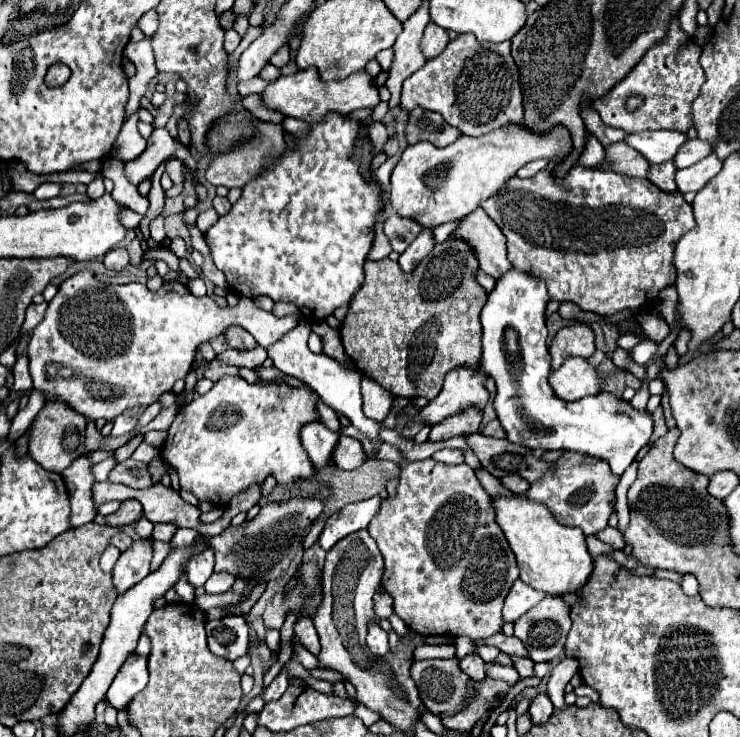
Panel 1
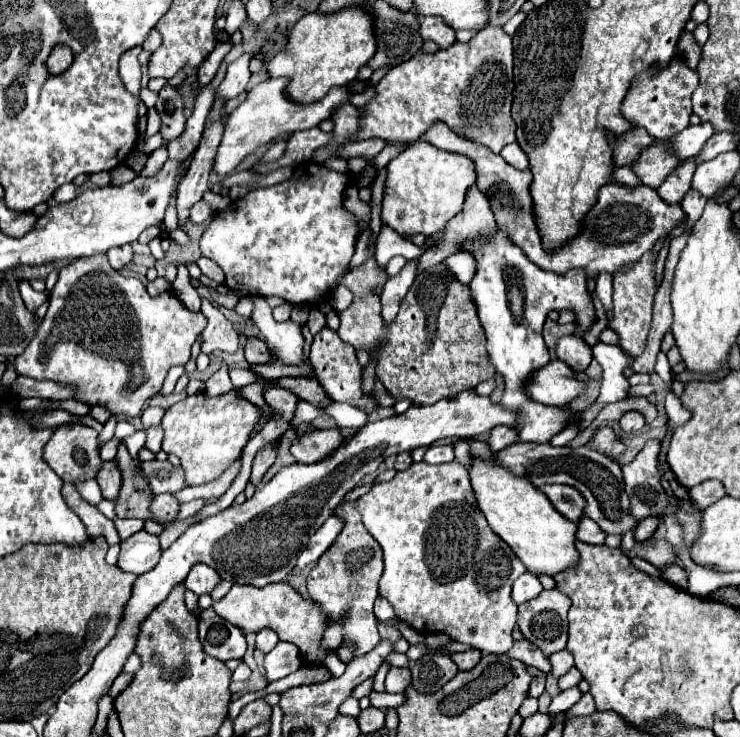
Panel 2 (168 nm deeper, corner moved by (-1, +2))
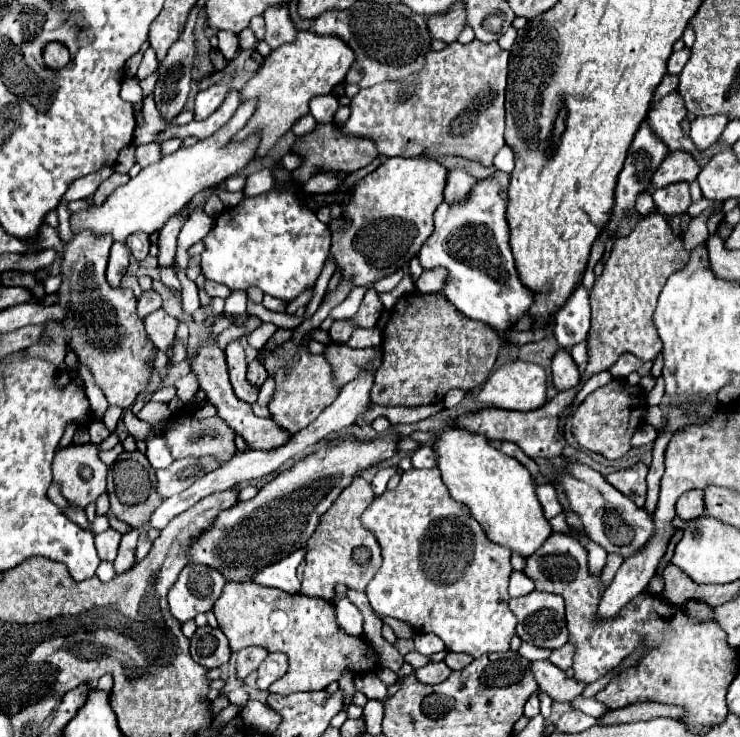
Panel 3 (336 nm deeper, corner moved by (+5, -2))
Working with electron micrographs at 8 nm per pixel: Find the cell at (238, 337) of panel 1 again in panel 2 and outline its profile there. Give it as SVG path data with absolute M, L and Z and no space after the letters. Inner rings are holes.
M250 339L246 343L246 361L250 365L258 365L258 363L268 363L270 355L268 355L268 347L258 341L258 339Z

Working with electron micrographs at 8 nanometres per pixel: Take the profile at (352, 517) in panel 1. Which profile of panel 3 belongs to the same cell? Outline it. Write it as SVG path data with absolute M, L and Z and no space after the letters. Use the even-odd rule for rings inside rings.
M298 549L294 551L294 555L282 559L282 563L274 563L274 567L266 567L266 571L258 571L258 575L252 581L266 587L282 589L286 593L298 593L300 581L296 577L296 569L304 561L304 557L306 557L306 549Z

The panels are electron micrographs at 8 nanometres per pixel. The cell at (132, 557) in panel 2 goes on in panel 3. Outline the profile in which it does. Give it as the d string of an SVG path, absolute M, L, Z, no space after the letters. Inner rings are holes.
M132 529L130 533L122 535L118 557L114 561L116 573L126 573L136 565L136 541L138 541L138 529Z

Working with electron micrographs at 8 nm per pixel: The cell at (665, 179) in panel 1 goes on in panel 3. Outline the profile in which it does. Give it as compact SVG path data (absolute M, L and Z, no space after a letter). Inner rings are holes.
M686 181L672 183L672 185L662 187L662 189L654 189L652 191L652 199L654 199L656 209L662 211L664 215L684 213L688 209L688 205L692 203Z

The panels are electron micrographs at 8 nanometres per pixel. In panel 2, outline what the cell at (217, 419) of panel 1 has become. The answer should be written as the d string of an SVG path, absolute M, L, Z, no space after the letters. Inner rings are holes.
M234 391L218 397L196 393L172 405L166 411L162 419L164 427L162 449L166 453L174 453L180 457L188 485L202 485L218 479L240 457L256 421L258 421L258 407L254 407L246 399L236 397Z

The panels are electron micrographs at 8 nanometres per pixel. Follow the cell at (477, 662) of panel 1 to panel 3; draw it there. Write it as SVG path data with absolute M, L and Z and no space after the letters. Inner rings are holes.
M448 653L444 663L450 667L450 669L464 669L468 663L472 663L472 655L466 655L466 653Z

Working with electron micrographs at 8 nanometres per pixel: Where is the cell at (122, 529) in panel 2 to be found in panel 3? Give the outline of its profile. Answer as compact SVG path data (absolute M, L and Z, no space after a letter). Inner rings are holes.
M108 529L104 533L98 533L96 535L96 549L98 549L100 559L114 561L118 545L120 545L120 539L122 539L122 535L116 529Z

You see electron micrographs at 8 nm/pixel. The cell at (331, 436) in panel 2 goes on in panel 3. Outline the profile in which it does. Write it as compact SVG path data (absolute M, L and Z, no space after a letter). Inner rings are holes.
M222 315L212 333L208 335L208 339L204 341L204 345L200 347L198 355L190 359L190 365L192 365L192 371L198 375L198 381L200 381L200 389L206 391L206 397L210 403L216 405L218 409L218 417L226 419L226 423L232 423L234 431L238 435L242 435L246 439L246 443L250 445L250 449L256 449L256 451L276 451L278 447L286 445L290 439L292 439L292 433L282 429L278 423L274 423L272 419L260 419L254 415L252 411L252 405L250 403L242 403L234 391L232 391L232 385L230 385L230 379L228 379L228 369L226 369L226 355L224 351L216 345L216 335L220 331L224 331L226 327L232 327L234 325L234 317L232 315Z

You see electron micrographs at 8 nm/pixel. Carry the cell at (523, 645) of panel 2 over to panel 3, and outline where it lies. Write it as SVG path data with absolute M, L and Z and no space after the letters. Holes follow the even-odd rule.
M548 659L532 661L532 671L540 691L548 693L554 701L572 701L584 691L584 685L576 679L568 679L562 669L554 667Z

